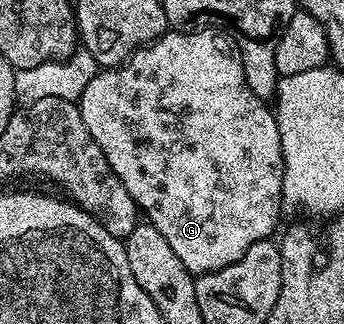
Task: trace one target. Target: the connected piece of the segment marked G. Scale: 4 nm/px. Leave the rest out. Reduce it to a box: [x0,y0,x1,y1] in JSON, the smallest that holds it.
[78,31,284,275]

